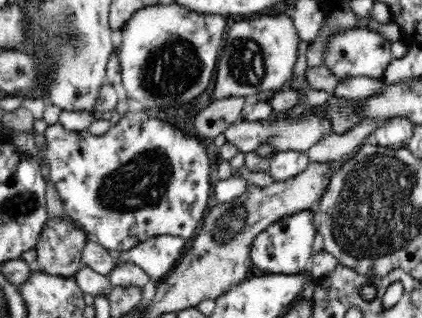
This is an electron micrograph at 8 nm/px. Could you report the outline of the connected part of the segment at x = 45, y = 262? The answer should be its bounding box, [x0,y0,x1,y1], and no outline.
[33,217,88,278]

